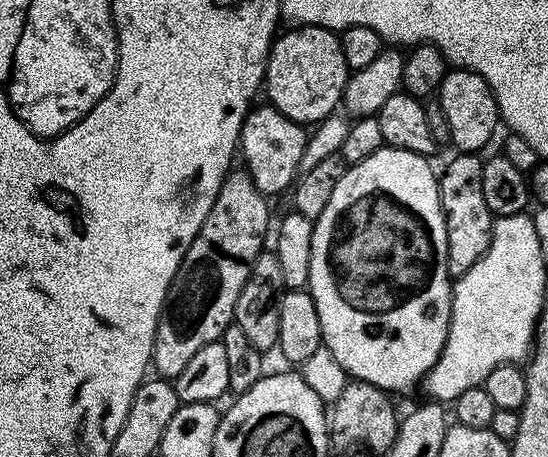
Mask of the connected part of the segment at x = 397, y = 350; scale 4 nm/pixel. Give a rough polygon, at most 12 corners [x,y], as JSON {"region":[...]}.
{"region":[[381,148],[314,219],[307,289],[355,381],[448,339],[437,171]]}

